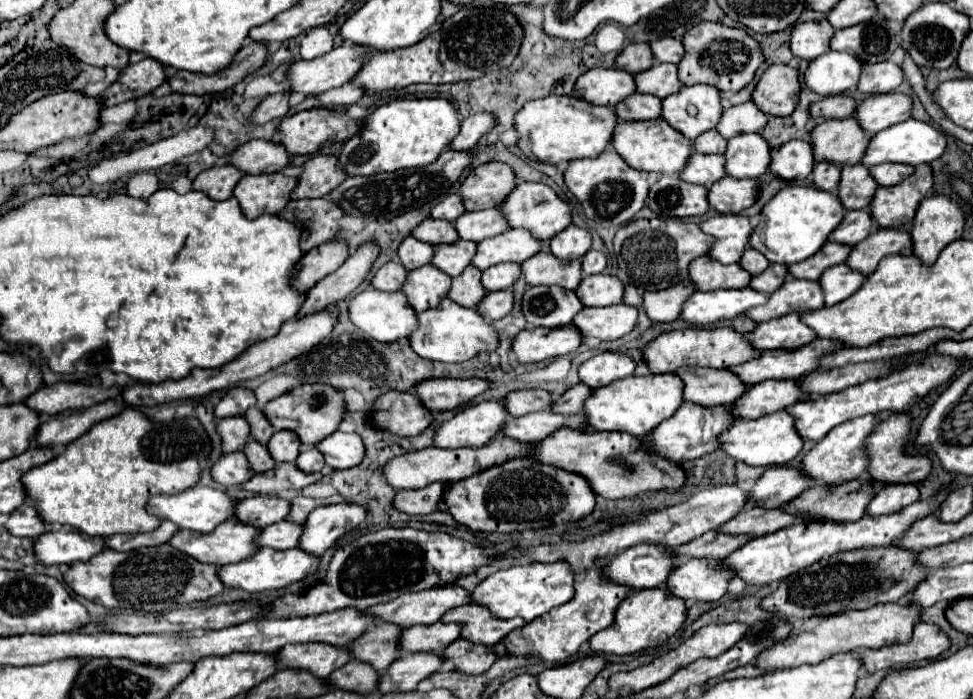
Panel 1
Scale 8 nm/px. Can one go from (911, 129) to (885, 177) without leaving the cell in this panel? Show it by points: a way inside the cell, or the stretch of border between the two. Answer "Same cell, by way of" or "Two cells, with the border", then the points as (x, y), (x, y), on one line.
Two cells, with the border (870, 168), (873, 165), (888, 162), (915, 166)

